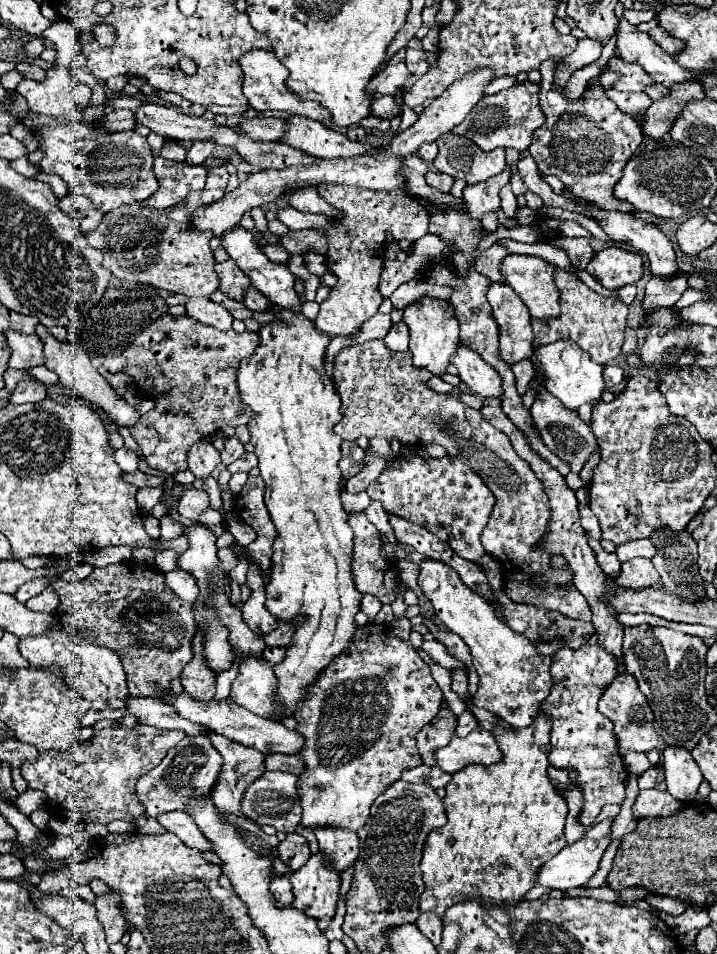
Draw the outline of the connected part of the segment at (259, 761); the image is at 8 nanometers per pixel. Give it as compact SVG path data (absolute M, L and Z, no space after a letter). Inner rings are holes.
M209 730L205 736L211 740L211 744L219 750L219 754L225 760L219 772L217 784L213 786L213 800L219 810L241 814L239 800L247 784L265 772L265 766L263 766L265 756L255 748L237 744L213 730Z

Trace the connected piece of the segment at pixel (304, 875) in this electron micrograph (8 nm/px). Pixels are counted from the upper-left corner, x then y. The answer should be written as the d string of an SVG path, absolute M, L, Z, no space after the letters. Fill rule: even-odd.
M323 852L313 854L303 868L291 874L293 884L293 908L303 910L321 922L321 930L335 916L335 906L339 898L341 872L333 870Z

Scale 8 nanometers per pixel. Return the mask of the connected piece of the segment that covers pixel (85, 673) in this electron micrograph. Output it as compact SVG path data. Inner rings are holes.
M49 628L45 636L27 636L25 640L19 640L19 652L21 656L33 666L33 668L49 668L55 666L63 672L63 680L77 690L85 700L91 702L91 710L87 716L89 722L97 722L101 718L119 720L125 714L125 702L123 698L129 694L125 684L125 672L121 666L121 660L115 652L109 652L109 648L99 646L89 640L83 632L77 632L73 628Z

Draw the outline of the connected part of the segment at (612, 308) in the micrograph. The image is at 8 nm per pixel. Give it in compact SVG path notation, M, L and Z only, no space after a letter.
M559 268L555 272L553 280L557 284L557 290L561 292L561 296L559 296L561 316L557 316L553 320L531 318L531 328L533 328L533 334L535 334L533 348L545 346L545 344L551 344L551 342L557 342L557 340L573 340L585 352L591 354L593 362L607 366L621 352L623 328L625 328L625 322L627 322L627 304L623 304L619 298L599 296L585 282L581 282L575 274L563 272Z

